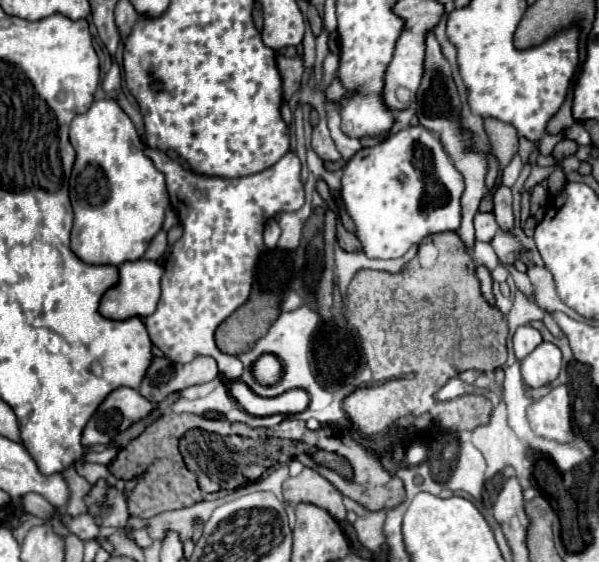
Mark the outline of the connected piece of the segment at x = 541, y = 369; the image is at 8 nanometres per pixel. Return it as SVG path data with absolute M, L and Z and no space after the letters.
M542 342L530 356L520 362L520 372L524 384L530 388L540 388L550 384L560 372L562 354L552 342Z

